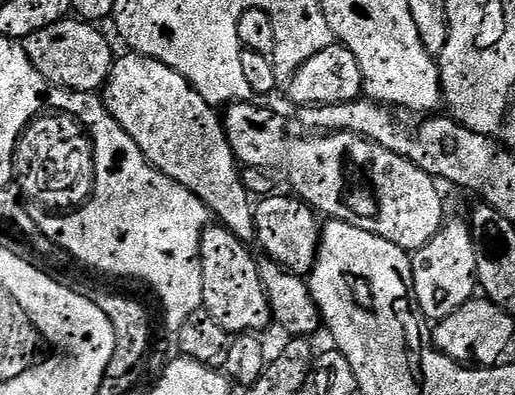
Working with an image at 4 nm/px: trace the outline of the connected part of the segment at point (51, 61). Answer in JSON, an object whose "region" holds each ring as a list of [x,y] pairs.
{"region":[[[64,17],[26,36],[25,50],[31,56],[36,70],[58,87],[91,97],[110,84],[117,66],[115,47],[111,44],[112,36],[107,36],[99,27],[102,26],[90,19]]]}

